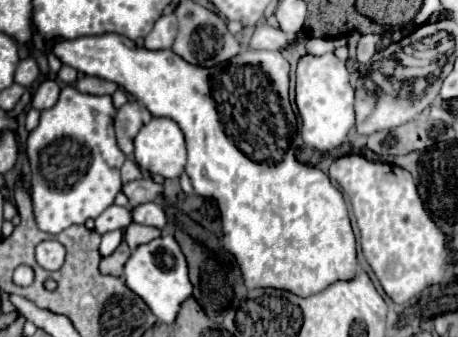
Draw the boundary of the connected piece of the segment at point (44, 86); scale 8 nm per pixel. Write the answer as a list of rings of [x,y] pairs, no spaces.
[[[44,79],[38,83],[34,95],[32,95],[32,107],[38,111],[50,109],[60,95],[60,85],[54,79]]]

